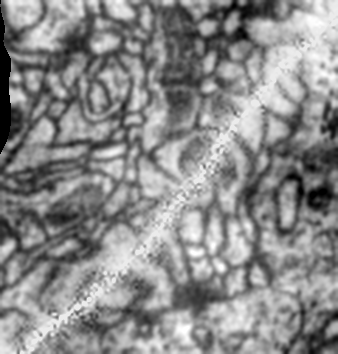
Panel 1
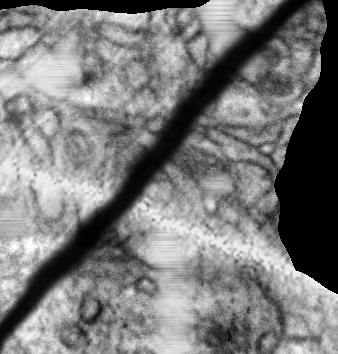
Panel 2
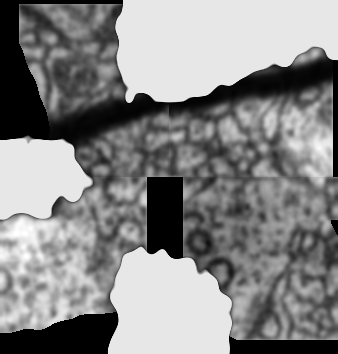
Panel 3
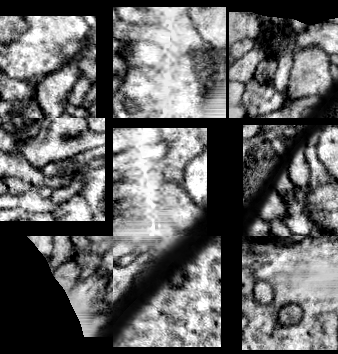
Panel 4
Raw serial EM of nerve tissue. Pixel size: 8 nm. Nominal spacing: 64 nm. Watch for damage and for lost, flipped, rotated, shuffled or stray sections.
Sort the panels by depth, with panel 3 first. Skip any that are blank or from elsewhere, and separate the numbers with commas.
3, 2, 4, 1

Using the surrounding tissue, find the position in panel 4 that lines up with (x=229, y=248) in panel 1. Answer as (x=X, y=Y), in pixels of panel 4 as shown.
(x=283, y=213)

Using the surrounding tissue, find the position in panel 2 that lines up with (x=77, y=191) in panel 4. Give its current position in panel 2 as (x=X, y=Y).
(x=250, y=160)

